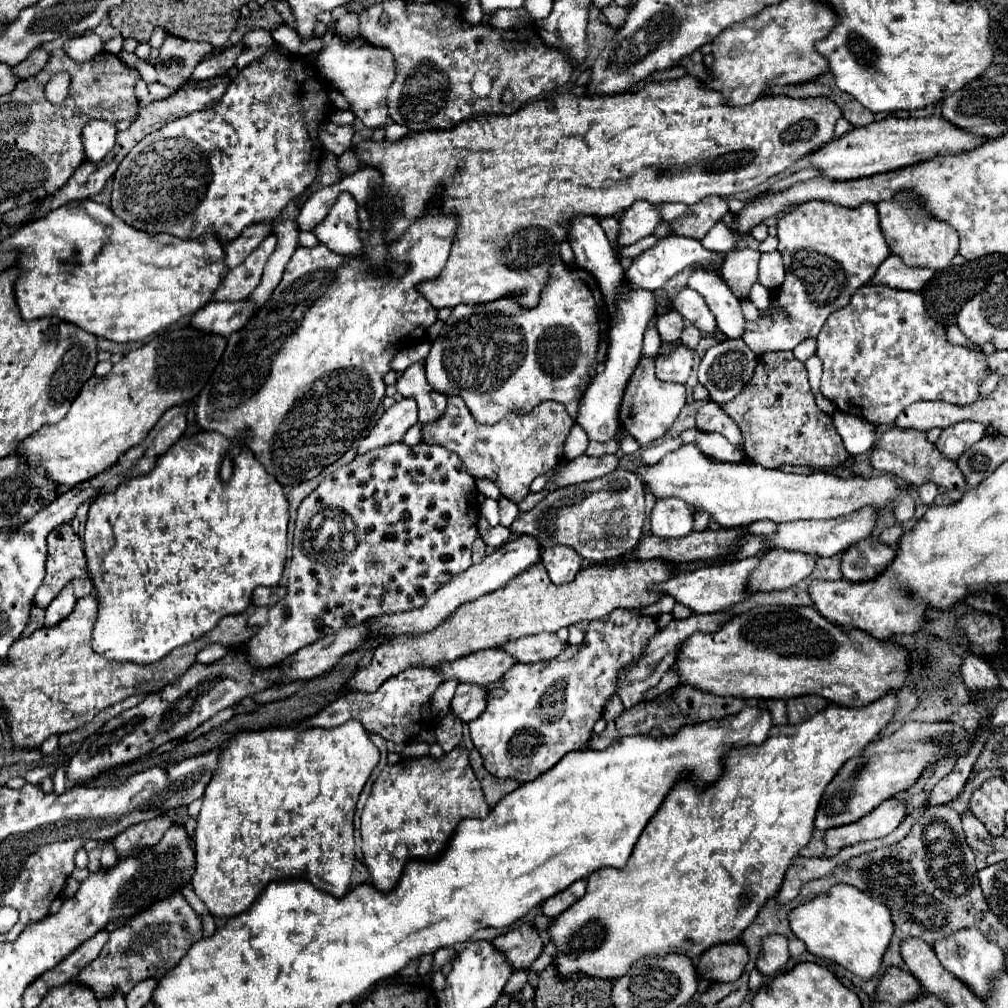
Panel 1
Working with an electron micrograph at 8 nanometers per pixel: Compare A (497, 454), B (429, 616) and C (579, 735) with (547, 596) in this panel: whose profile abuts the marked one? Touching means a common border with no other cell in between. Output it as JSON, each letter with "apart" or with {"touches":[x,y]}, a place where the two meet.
{"A":"apart","B":{"touches":[462,604]},"C":{"touches":[613,611]}}

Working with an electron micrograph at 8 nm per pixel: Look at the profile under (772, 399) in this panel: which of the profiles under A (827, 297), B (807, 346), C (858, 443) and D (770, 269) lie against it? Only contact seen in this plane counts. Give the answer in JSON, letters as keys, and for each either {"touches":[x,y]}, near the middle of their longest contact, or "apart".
{"A":{"touches":[775,351]},"B":{"touches":[796,358]},"C":{"touches":[839,436]},"D":"apart"}

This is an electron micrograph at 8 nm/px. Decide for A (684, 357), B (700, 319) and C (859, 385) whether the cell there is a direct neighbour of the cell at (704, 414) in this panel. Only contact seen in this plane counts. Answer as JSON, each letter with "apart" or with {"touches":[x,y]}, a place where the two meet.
{"A":"apart","B":"apart","C":"apart"}

